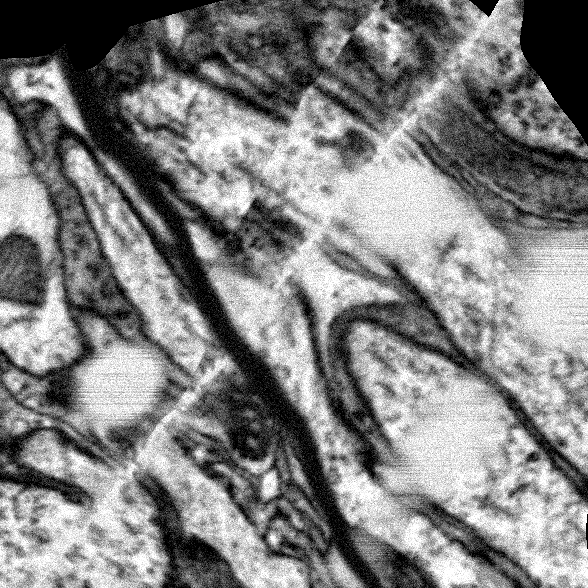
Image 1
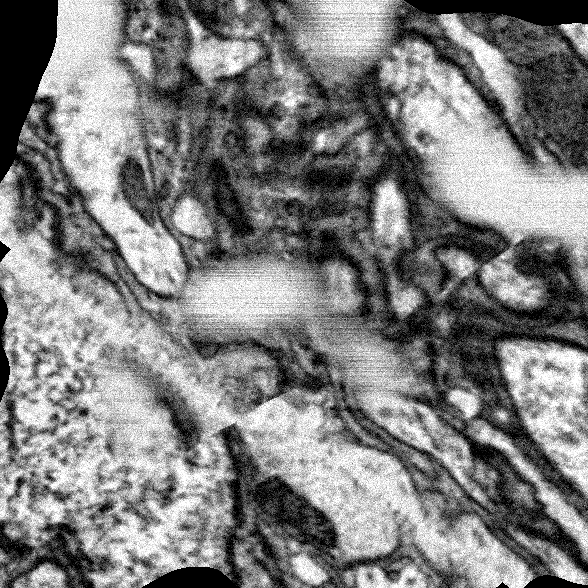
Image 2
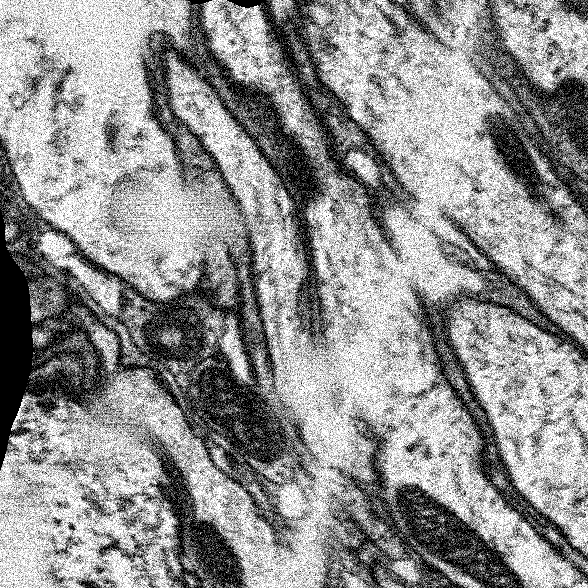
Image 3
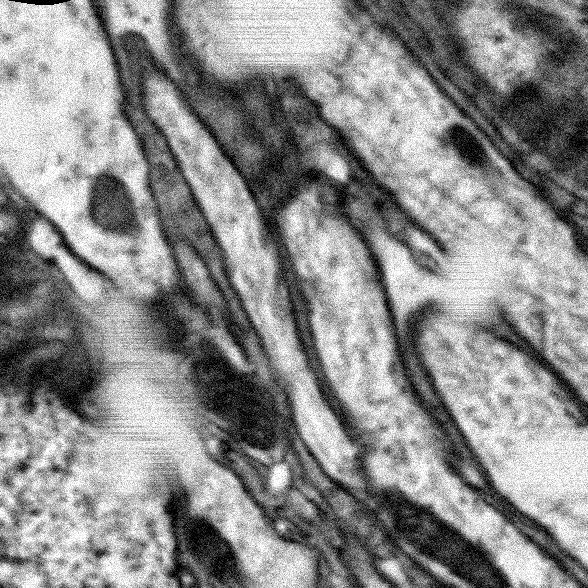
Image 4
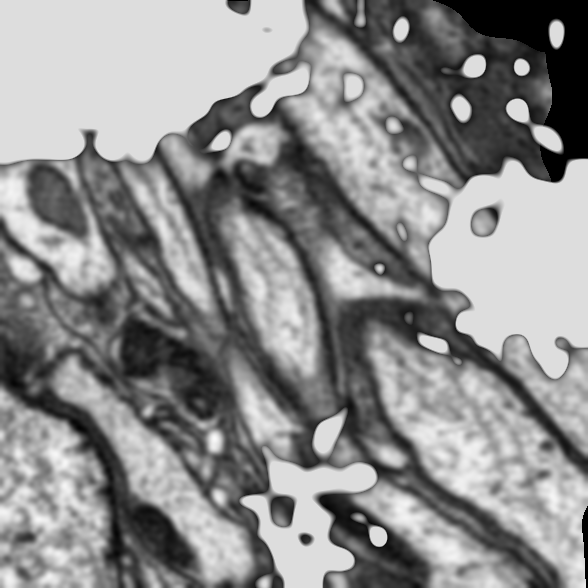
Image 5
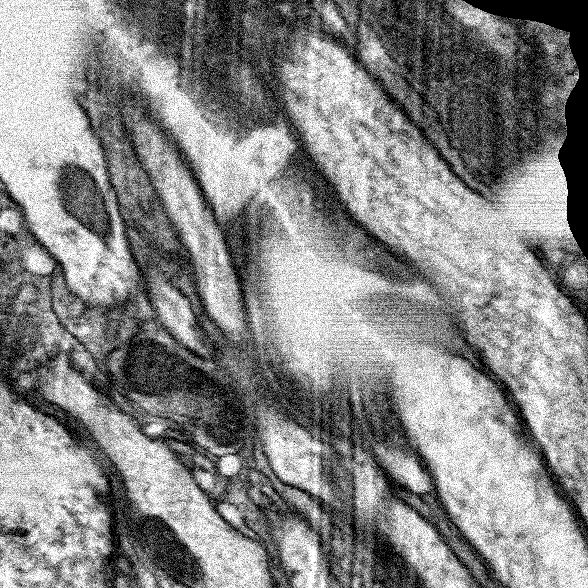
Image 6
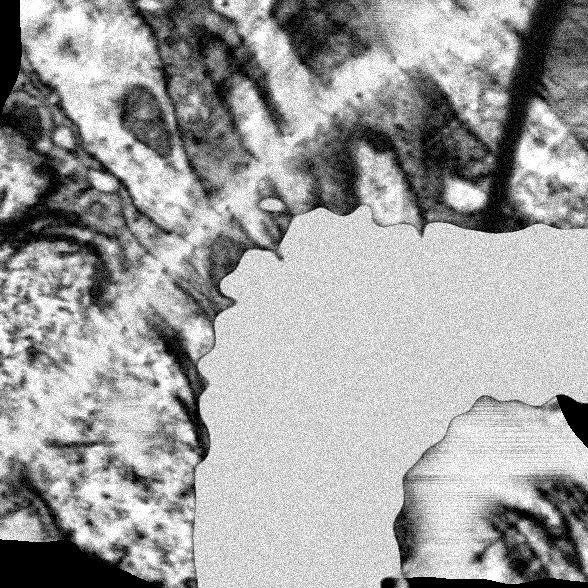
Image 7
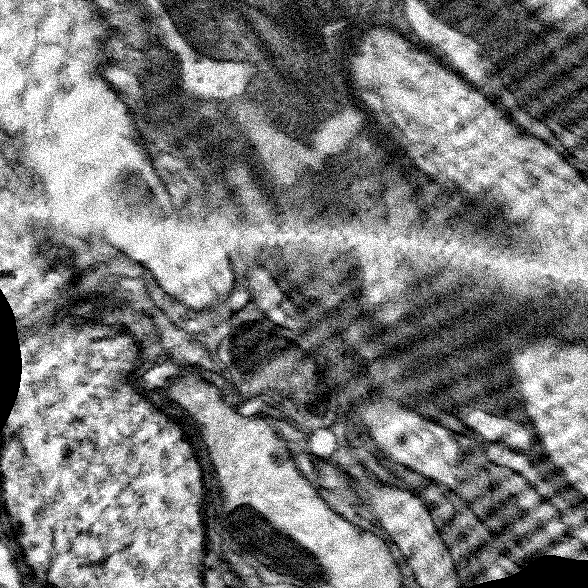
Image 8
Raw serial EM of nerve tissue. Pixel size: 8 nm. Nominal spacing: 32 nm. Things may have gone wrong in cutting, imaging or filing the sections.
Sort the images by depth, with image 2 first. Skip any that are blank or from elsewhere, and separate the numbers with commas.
2, 8, 7, 6, 5, 1, 4, 3

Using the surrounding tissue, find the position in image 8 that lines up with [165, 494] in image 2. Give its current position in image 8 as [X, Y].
[147, 536]

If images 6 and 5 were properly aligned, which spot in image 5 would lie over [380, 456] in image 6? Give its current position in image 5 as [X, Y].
[360, 442]

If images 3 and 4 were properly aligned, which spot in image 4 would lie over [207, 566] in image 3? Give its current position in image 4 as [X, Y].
[201, 558]

